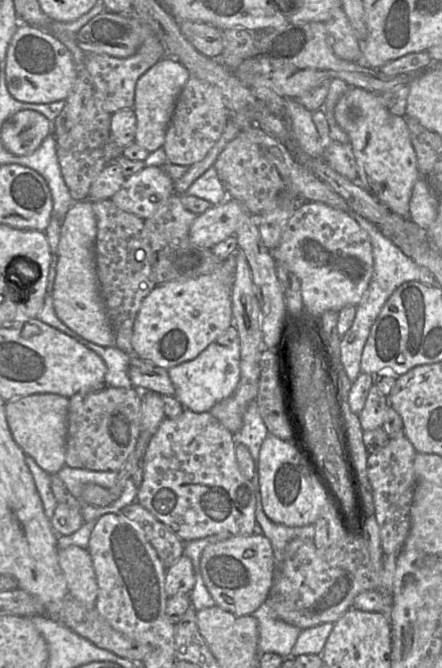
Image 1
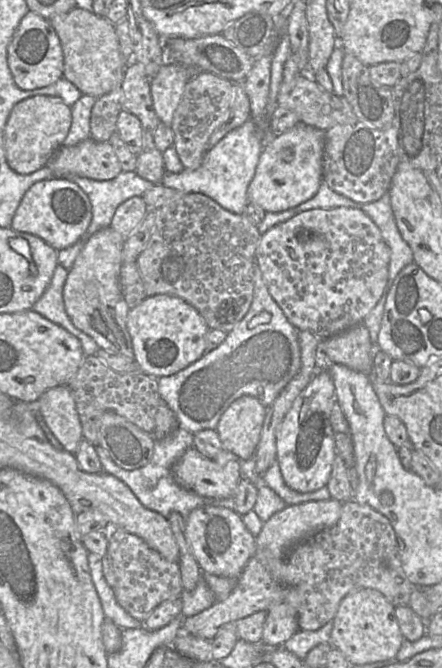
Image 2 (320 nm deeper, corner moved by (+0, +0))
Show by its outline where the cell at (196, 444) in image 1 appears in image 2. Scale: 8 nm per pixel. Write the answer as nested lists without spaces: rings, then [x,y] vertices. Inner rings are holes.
[[[195,447],[189,448],[173,465],[175,481],[183,488],[209,499],[232,499],[240,479],[240,461],[230,459],[225,464],[203,456]]]

